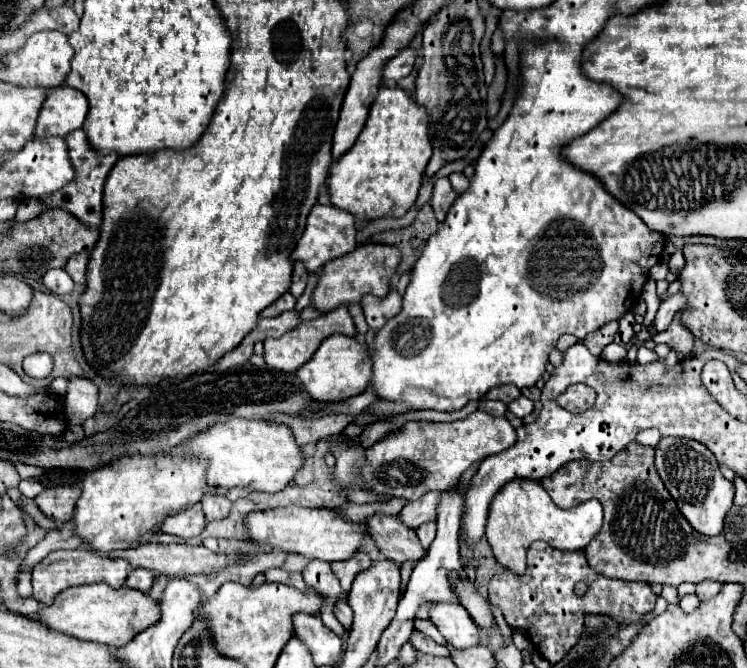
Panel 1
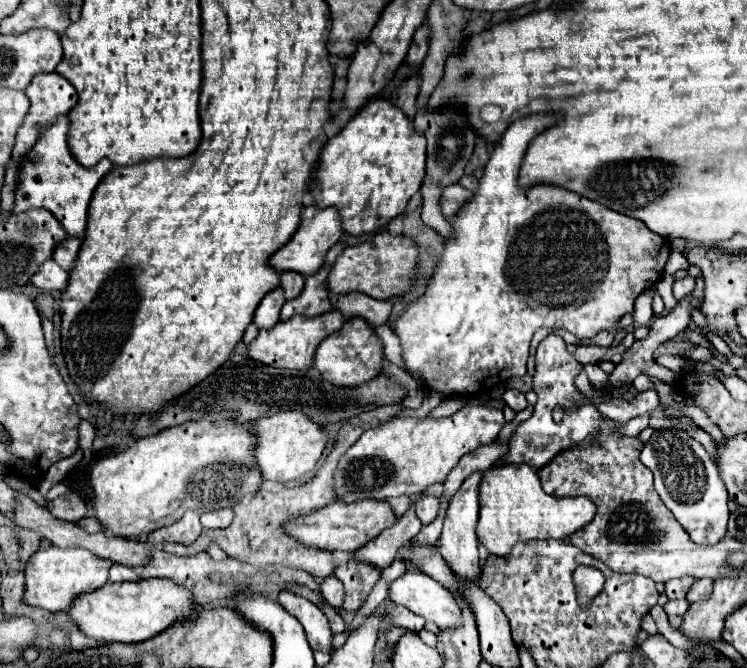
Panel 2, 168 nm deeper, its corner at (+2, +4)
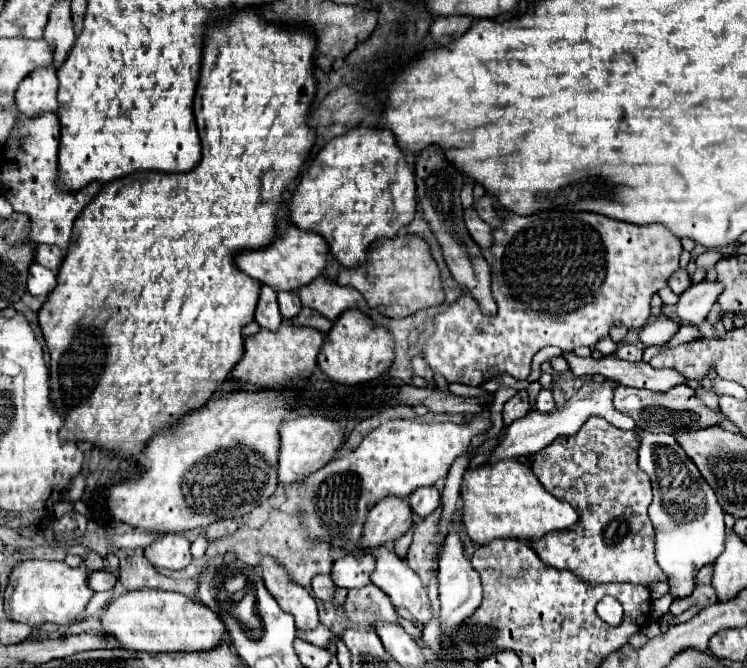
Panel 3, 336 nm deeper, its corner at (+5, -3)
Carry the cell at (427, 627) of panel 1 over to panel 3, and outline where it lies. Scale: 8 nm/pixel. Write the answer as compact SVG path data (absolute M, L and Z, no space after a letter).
M373 583L361 587L361 589L349 589L345 613L353 623L371 627L379 621L397 621L397 613L391 605L391 599Z

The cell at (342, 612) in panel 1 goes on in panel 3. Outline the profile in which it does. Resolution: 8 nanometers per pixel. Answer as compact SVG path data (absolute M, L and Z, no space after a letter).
M315 575L315 579L311 581L311 587L313 587L315 597L321 599L321 601L331 601L333 599L333 593L337 589L329 575Z

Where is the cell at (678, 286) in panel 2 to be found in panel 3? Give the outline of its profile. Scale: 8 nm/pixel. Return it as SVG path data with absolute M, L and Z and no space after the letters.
M677 269L677 273L671 275L671 279L667 279L667 285L669 285L669 289L671 289L673 293L677 293L677 295L681 295L685 289L689 289L691 277L689 277L687 269Z

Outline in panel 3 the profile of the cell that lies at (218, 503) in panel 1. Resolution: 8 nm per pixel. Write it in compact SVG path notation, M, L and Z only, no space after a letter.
M227 519L227 521L217 521L217 523L209 525L205 531L207 531L207 537L211 537L211 539L219 539L219 537L227 537L227 535L235 533L237 529L239 529L237 521Z

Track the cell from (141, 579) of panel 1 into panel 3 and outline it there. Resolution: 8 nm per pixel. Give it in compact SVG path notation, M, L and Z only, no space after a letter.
M105 569L93 571L93 573L87 577L87 585L89 585L93 591L107 591L107 589L115 587L115 583L117 583L117 579L115 579L109 571L105 571Z

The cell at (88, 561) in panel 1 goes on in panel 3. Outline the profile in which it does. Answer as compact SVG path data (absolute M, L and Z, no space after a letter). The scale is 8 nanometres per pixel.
M23 561L13 567L5 589L5 613L11 621L37 627L43 623L69 625L85 611L93 597L87 587L89 571L85 567L69 567L59 561Z

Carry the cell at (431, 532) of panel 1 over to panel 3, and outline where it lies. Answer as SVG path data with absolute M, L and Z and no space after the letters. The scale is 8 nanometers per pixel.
M419 487L409 495L413 513L417 513L419 517L427 517L429 513L433 513L439 507L439 499L441 499L441 493L437 487Z

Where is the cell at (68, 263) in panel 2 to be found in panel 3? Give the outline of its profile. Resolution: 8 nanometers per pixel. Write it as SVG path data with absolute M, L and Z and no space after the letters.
M37 245L35 261L57 273L59 265L63 261L63 251L59 247L55 247L55 245Z

